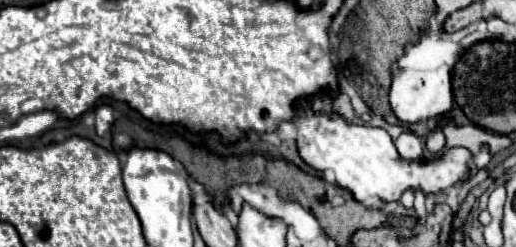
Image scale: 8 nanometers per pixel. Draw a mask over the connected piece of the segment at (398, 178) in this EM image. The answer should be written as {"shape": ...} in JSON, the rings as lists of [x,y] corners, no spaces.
{"shape":[[[306,101],[298,103],[298,117],[294,119],[298,131],[298,153],[314,171],[332,171],[334,181],[346,189],[358,203],[366,197],[378,197],[380,201],[398,201],[404,191],[422,189],[424,195],[446,191],[456,183],[466,183],[482,167],[488,165],[490,153],[482,151],[472,155],[464,147],[452,147],[442,151],[436,159],[414,159],[406,161],[394,147],[392,137],[380,127],[356,127],[346,123],[340,115],[326,115],[312,111]]]}

